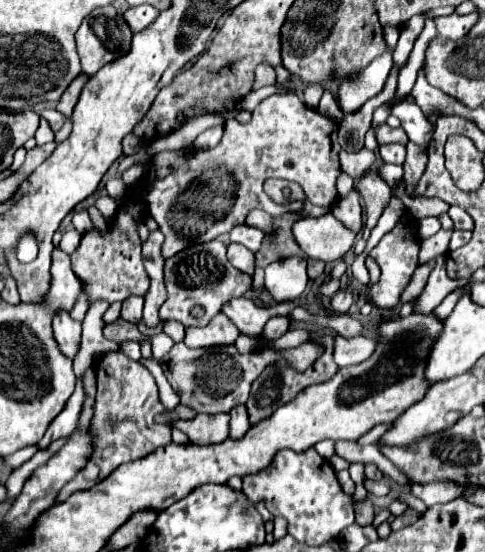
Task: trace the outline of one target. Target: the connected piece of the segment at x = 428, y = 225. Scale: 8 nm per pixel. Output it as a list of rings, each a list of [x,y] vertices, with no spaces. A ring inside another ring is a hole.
[[[428,217],[428,219],[424,219],[424,225],[420,227],[420,233],[422,233],[422,237],[430,237],[430,235],[438,233],[440,227],[442,225],[440,225],[440,221],[436,217]]]

